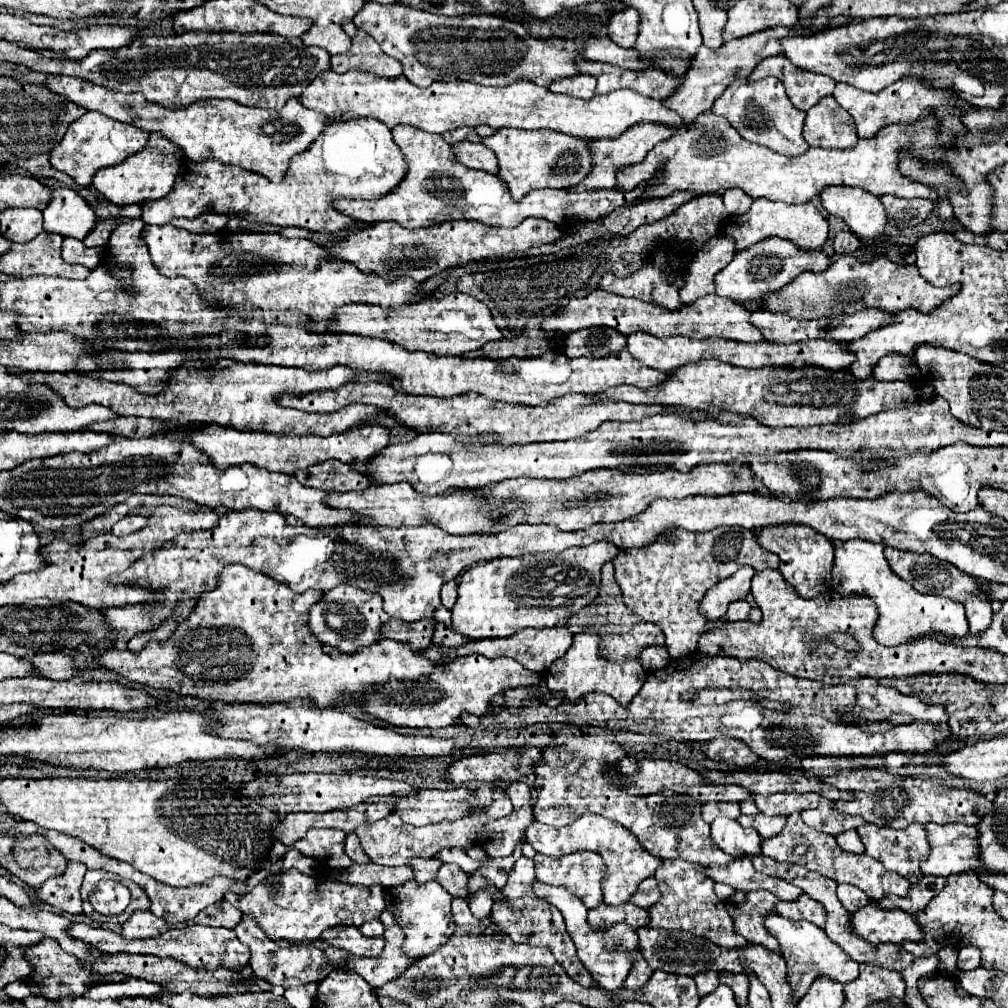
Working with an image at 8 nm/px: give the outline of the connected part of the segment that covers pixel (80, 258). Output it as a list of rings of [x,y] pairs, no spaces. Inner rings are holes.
[[[64,237],[62,257],[68,263],[80,263],[80,265],[86,265],[88,269],[94,269],[102,261],[102,255],[104,255],[104,249],[98,249],[98,247],[88,249],[88,247],[84,247],[82,241],[72,239],[72,237]]]

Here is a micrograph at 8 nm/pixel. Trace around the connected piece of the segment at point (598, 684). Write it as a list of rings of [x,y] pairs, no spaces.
[[[588,629],[580,635],[574,635],[570,651],[566,651],[566,655],[562,659],[558,659],[550,665],[550,669],[546,673],[546,683],[552,693],[562,693],[570,701],[578,701],[582,695],[586,695],[590,691],[600,691],[600,693],[608,693],[620,705],[626,707],[632,701],[632,697],[638,695],[646,677],[648,675],[638,661],[630,661],[626,665],[616,665],[616,663],[606,661],[602,657],[598,633],[594,629]]]

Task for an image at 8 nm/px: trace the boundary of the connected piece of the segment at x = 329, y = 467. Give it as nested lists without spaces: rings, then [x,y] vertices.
[[[324,461],[320,465],[312,465],[304,471],[294,473],[296,479],[304,487],[324,489],[324,491],[360,491],[370,485],[368,477],[364,473],[354,471],[350,465],[340,461]]]

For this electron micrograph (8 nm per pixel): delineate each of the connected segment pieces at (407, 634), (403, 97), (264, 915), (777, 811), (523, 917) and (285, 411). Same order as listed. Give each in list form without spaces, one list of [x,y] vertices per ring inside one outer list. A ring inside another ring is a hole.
[[[390,619],[384,625],[380,637],[394,639],[400,643],[410,643],[416,647],[416,651],[422,651],[422,649],[432,645],[432,629],[434,629],[432,619],[422,619],[418,623],[406,623],[406,621]]]
[[[326,71],[318,75],[300,95],[300,103],[314,111],[324,113],[328,119],[356,119],[374,117],[388,125],[412,125],[428,133],[444,133],[464,125],[478,127],[514,127],[514,129],[552,129],[582,139],[620,137],[628,127],[640,121],[664,123],[670,127],[682,127],[678,113],[670,111],[662,101],[638,95],[628,89],[612,91],[608,95],[596,95],[590,101],[574,99],[568,95],[556,95],[546,87],[530,81],[516,81],[506,87],[484,87],[470,81],[438,81],[422,89],[410,83],[406,77],[382,79],[362,71],[334,73]]]
[[[298,869],[280,875],[270,875],[244,895],[226,893],[226,901],[238,907],[242,913],[252,913],[258,925],[270,935],[270,939],[288,939],[292,943],[312,943],[322,931],[336,925],[356,925],[378,919],[386,909],[386,897],[382,887],[354,887],[318,879],[300,873]]]
[[[776,793],[768,796],[755,795],[753,800],[758,809],[768,816],[789,816],[794,812],[800,813],[814,809],[821,796],[816,793]]]
[[[520,857],[514,867],[508,873],[508,883],[502,889],[502,895],[506,895],[506,903],[494,903],[492,907],[492,915],[490,919],[498,925],[498,929],[506,935],[510,935],[510,939],[514,939],[514,943],[528,943],[528,945],[548,945],[548,949],[552,951],[552,955],[556,957],[556,961],[566,969],[566,973],[576,981],[582,983],[582,987],[596,987],[594,979],[590,979],[590,973],[582,967],[582,963],[576,959],[576,947],[570,939],[570,935],[566,933],[566,925],[562,919],[562,913],[550,905],[544,899],[538,899],[536,893],[532,891],[532,883],[536,879],[534,873],[534,861],[532,859],[524,859]]]
[[[220,359],[214,365],[206,365],[206,363],[190,363],[186,367],[180,367],[176,371],[176,375],[172,375],[172,379],[166,385],[166,391],[156,395],[156,397],[144,397],[142,393],[138,393],[134,387],[130,385],[122,385],[122,383],[110,383],[110,381],[98,381],[92,379],[88,375],[80,375],[80,373],[38,373],[38,375],[30,375],[26,371],[14,371],[12,367],[8,369],[10,373],[18,375],[20,379],[26,379],[26,383],[44,383],[48,385],[56,395],[62,395],[64,403],[68,407],[86,407],[90,403],[98,403],[104,407],[110,407],[114,413],[118,415],[134,415],[134,417],[150,417],[150,419],[158,419],[158,421],[178,421],[182,425],[188,423],[216,423],[216,425],[226,425],[226,427],[234,427],[238,431],[256,431],[256,433],[276,433],[276,435],[336,435],[336,433],[344,433],[346,429],[354,427],[358,421],[368,419],[378,415],[380,411],[372,405],[360,405],[354,403],[350,407],[344,407],[332,415],[318,415],[318,413],[304,413],[304,411],[296,411],[296,409],[288,409],[288,407],[280,407],[276,403],[276,397],[282,395],[284,391],[290,393],[308,393],[308,391],[316,391],[316,389],[336,389],[344,383],[350,381],[368,381],[366,375],[358,375],[356,371],[350,371],[346,367],[332,367],[326,371],[306,371],[306,369],[296,369],[296,367],[278,367],[278,365],[256,365],[256,363],[238,363],[232,359]]]

